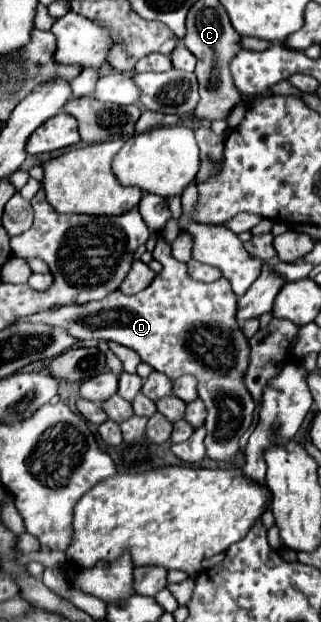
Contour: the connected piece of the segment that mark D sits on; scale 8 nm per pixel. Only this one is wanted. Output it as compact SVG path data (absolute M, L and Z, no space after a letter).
M158 234L152 254L162 264L162 272L146 290L134 296L122 296L116 290L98 302L76 304L76 308L56 306L24 316L18 322L64 328L76 340L110 340L134 348L142 362L168 374L170 380L192 374L198 380L198 396L208 410L204 422L208 430L206 452L212 460L232 460L238 452L240 436L252 424L254 412L254 400L244 386L250 344L236 320L238 302L234 304L228 280L218 278L206 284L190 278L186 264L172 256L172 248L162 234Z

